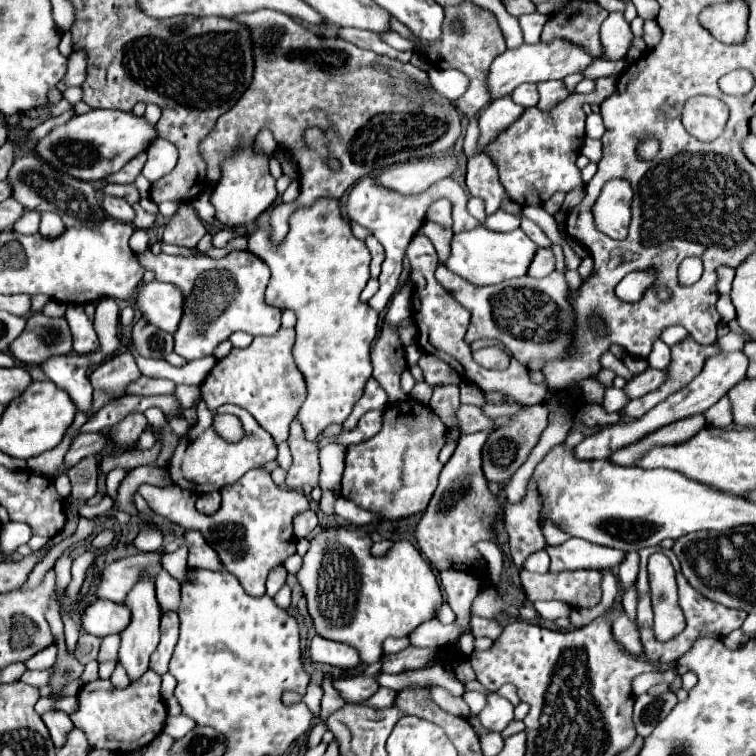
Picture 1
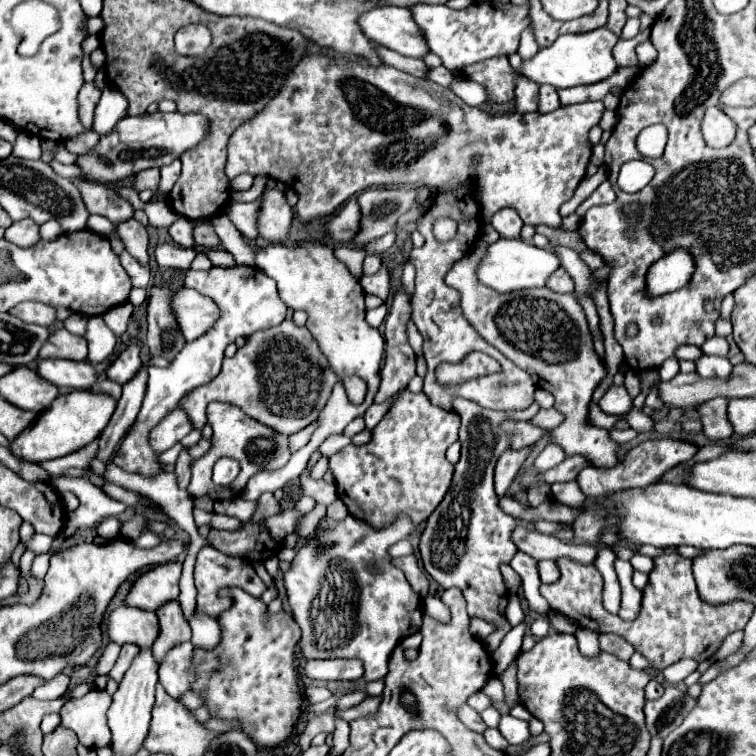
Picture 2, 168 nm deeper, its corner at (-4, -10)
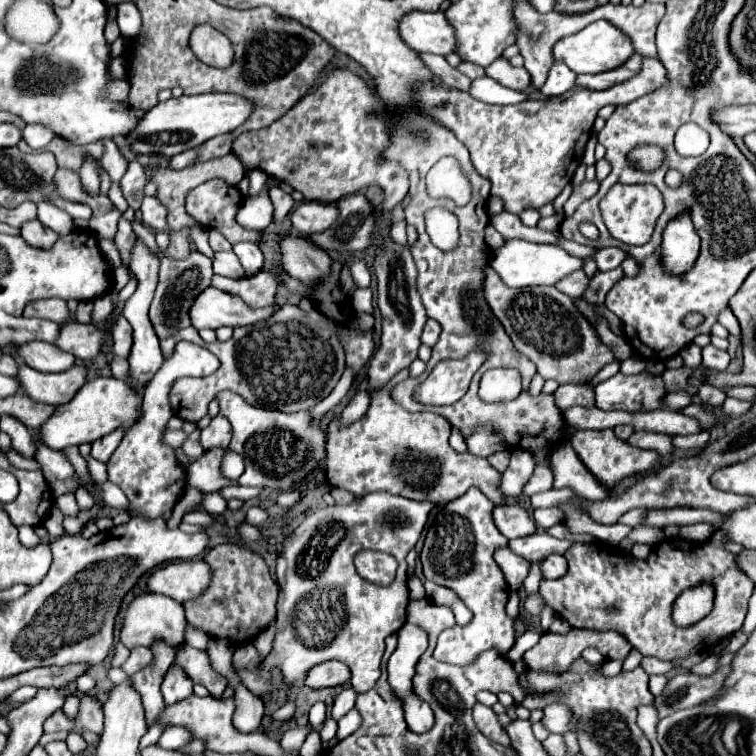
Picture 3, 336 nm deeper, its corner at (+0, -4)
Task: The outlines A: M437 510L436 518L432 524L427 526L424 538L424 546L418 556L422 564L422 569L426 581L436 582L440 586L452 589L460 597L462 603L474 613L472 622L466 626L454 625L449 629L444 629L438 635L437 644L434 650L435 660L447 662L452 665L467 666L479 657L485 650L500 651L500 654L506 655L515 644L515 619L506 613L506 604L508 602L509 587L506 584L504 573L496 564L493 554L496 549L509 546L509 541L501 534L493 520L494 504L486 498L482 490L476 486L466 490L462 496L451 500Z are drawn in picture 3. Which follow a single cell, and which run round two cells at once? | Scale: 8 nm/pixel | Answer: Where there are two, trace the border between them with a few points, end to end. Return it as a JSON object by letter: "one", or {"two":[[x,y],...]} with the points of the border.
{"A":"one"}

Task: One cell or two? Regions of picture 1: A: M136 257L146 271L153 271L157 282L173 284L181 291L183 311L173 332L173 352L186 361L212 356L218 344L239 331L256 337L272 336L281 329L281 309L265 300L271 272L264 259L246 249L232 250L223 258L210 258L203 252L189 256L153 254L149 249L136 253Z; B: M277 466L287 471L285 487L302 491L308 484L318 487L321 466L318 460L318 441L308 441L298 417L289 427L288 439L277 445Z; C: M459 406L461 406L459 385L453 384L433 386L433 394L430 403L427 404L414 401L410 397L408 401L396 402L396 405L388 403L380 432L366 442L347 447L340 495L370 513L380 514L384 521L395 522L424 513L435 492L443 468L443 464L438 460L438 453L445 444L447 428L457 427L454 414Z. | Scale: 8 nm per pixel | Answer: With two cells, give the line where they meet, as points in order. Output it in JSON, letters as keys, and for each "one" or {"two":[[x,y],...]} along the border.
{"A":"one","B":{"two":[[287,441],[291,462],[286,470]]},"C":{"two":[[425,404],[436,415],[447,427]]}}

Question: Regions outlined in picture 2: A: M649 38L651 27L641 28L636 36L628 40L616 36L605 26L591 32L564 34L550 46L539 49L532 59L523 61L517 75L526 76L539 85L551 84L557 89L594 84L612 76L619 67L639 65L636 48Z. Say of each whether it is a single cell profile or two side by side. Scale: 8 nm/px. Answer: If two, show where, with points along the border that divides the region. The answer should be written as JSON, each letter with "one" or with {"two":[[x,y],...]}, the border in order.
{"A":{"two":[[619,37],[612,48],[613,59],[619,66]]}}

